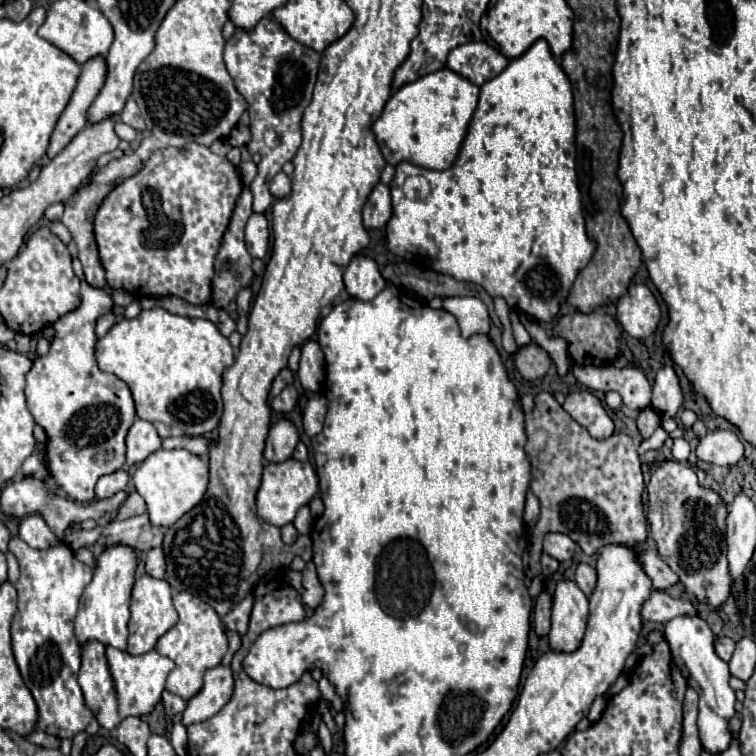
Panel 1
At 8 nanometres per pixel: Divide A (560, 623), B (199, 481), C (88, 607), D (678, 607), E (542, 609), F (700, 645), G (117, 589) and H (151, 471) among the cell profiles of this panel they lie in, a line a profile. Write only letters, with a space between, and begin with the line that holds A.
A
B H
C G
D
E
F

